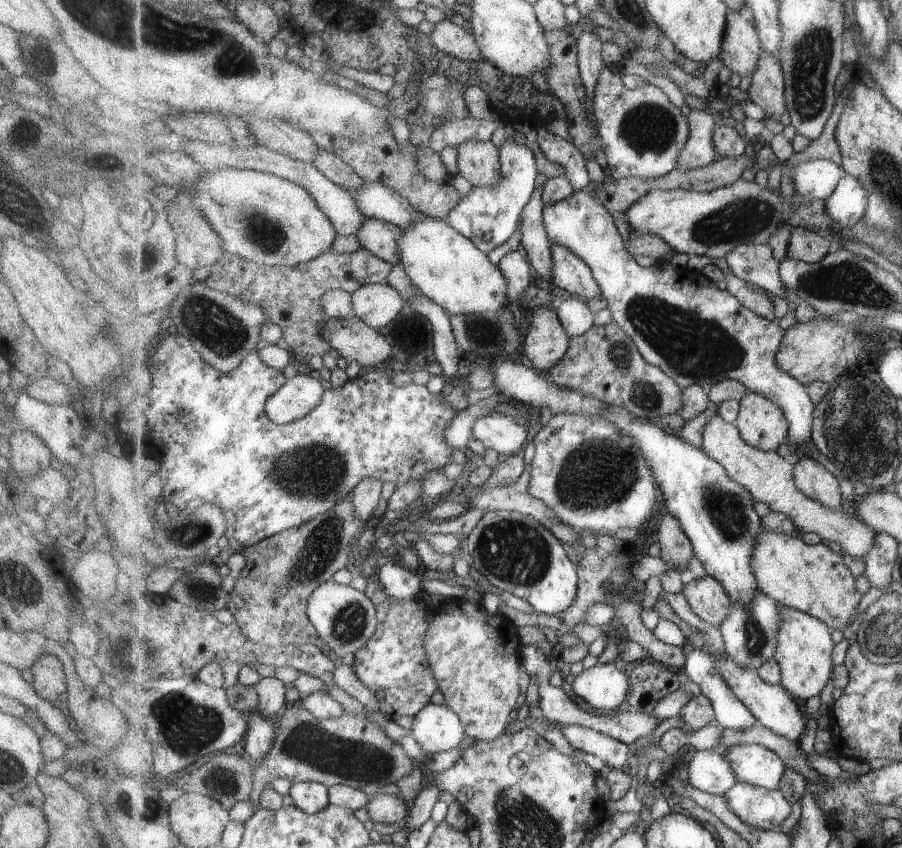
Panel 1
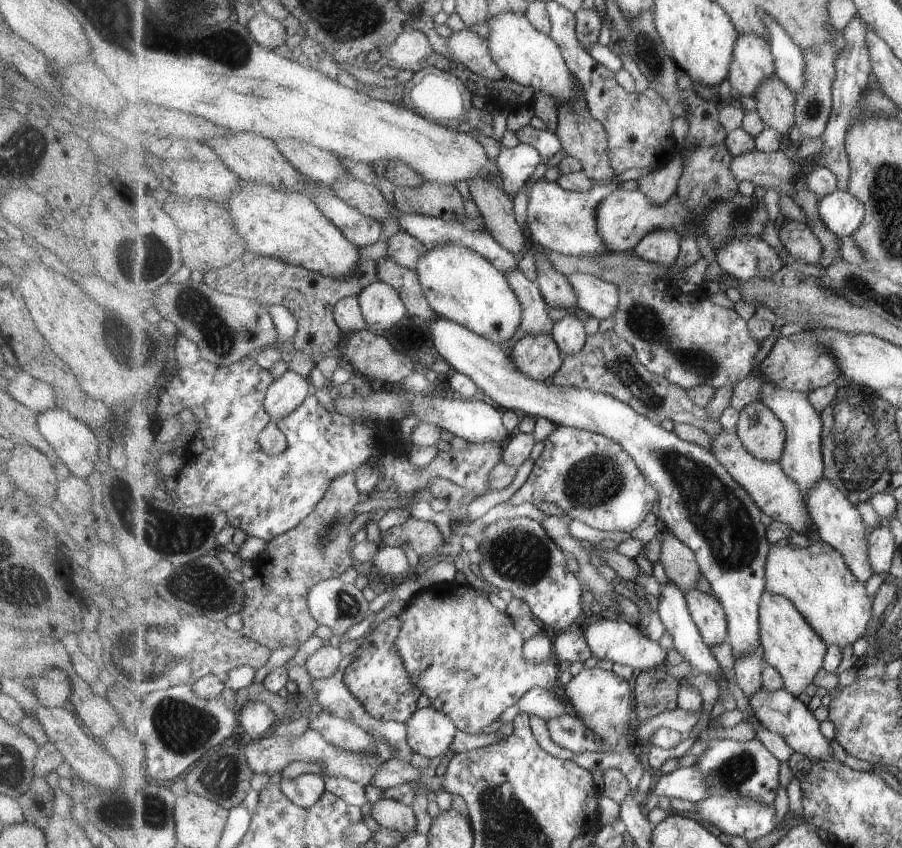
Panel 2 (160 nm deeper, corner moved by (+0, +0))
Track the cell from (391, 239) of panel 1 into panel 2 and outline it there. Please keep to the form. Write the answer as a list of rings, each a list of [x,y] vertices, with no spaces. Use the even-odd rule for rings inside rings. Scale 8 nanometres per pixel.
[[[399,230],[387,242],[390,244],[388,256],[414,271],[418,269],[422,257],[430,251],[418,238],[405,230]]]

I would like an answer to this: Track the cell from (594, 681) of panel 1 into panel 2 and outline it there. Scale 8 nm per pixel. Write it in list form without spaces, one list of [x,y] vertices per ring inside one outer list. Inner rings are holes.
[[[595,666],[581,670],[564,687],[565,696],[574,708],[577,718],[602,741],[603,753],[633,752],[632,748],[638,744],[637,738],[627,738],[629,720],[633,714],[633,686],[629,686],[630,682],[611,670],[606,671]]]

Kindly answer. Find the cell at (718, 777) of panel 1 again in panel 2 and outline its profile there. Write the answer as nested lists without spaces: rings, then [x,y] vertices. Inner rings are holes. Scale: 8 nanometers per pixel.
[[[696,766],[677,768],[661,776],[652,794],[661,798],[688,800],[694,804],[710,796],[703,773]]]

